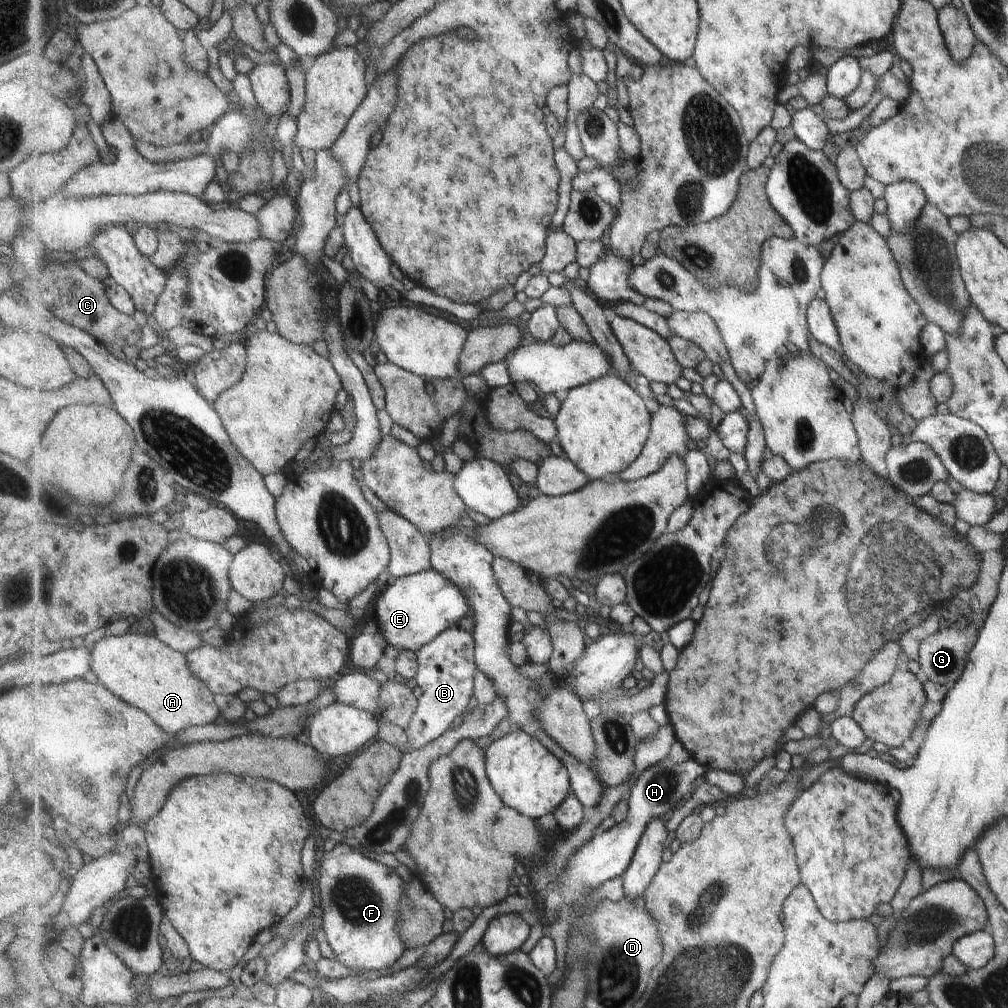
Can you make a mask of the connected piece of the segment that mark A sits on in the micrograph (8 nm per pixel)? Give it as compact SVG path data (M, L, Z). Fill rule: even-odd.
M128 632L122 635L105 636L97 641L92 650L92 672L99 683L105 685L112 693L152 716L152 719L165 732L177 736L192 726L208 725L223 714L215 704L215 693L209 685L192 671L186 655L173 650L159 638L145 634Z

